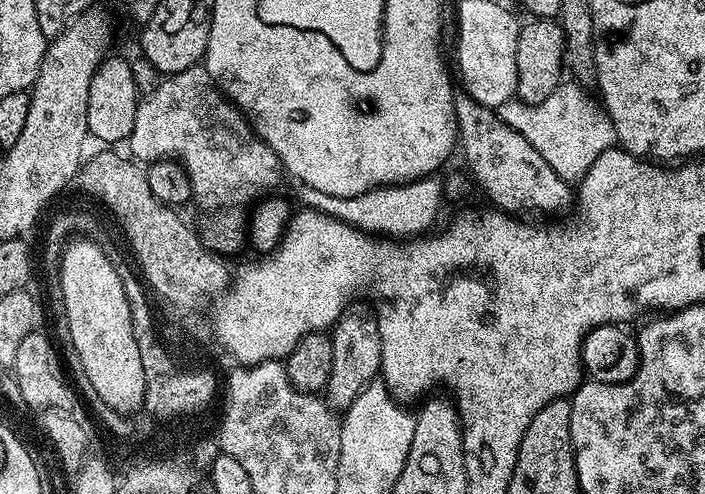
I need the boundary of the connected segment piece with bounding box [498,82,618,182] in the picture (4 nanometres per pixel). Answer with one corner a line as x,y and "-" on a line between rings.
564,82
554,90
554,94
550,94
550,98
546,98
546,102
525,104
523,100
513,98
498,110
502,122
522,134
522,138
526,138
526,142
530,142
530,146
550,162
552,169
569,182
580,181
600,154
618,144
608,113
584,92
587,91
581,85

